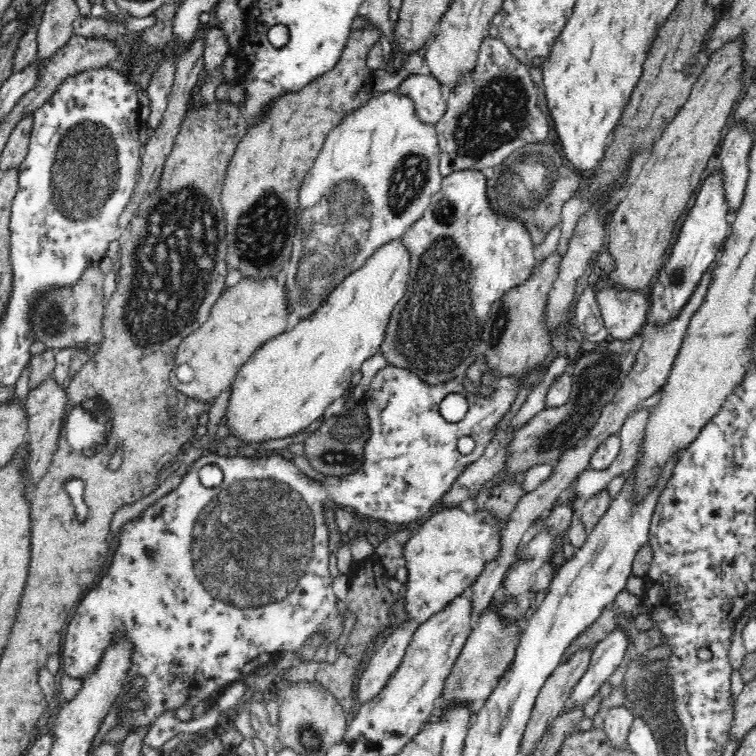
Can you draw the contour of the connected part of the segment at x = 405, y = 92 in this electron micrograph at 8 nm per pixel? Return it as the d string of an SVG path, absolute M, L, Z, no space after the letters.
M406 75L394 92L399 99L412 101L415 115L422 122L435 125L446 111L442 90L432 75Z

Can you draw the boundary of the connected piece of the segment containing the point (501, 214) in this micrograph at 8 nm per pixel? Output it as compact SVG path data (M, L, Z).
M541 142L530 143L514 151L496 166L496 174L486 179L485 196L487 206L498 218L514 219L530 233L531 242L538 246L546 234L561 222L562 205L579 188L583 177L571 171L556 146Z

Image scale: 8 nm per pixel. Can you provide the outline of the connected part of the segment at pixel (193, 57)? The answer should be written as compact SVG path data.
M197 38L197 40L191 44L190 48L184 50L175 61L174 78L172 78L172 88L166 102L166 108L164 109L162 120L160 121L158 128L151 134L148 142L142 146L141 167L138 180L133 195L131 196L131 200L126 205L125 211L122 212L120 220L118 220L121 228L126 226L127 221L130 220L130 216L132 216L135 209L138 208L138 202L141 200L142 196L148 192L152 192L152 190L156 188L163 164L168 154L170 154L175 137L180 135L181 124L190 107L191 95L193 94L193 89L198 76L204 69L202 43L200 43L199 38Z

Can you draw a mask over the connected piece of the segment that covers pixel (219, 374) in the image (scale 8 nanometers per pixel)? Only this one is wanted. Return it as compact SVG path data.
M241 279L238 286L222 293L207 322L186 336L177 348L169 379L174 390L188 399L210 404L229 388L238 370L259 348L289 329L284 289L280 279L262 283Z

